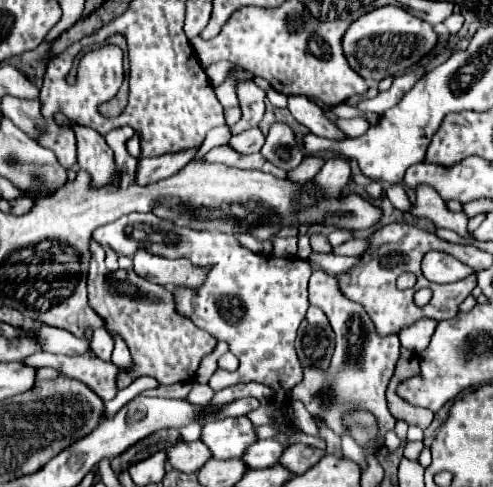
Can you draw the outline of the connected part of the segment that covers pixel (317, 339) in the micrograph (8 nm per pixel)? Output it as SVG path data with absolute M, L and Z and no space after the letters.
M309 307L305 319L299 325L297 341L295 341L299 361L327 367L333 355L331 343L335 343L335 335L325 313L319 307Z

